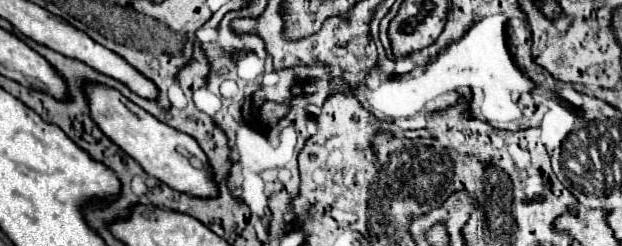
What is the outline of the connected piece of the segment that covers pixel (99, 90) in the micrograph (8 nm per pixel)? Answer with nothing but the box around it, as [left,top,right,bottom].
[84,85,218,199]

